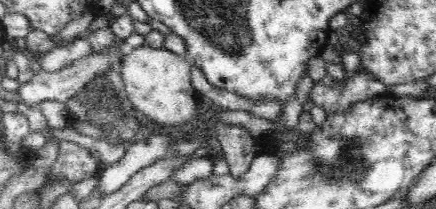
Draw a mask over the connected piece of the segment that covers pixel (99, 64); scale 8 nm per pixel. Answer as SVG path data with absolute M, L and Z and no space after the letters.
M117 39L117 45L109 47L105 53L91 53L89 57L83 57L79 61L74 61L71 65L60 69L59 72L45 72L38 70L34 72L29 82L23 82L16 90L19 97L23 99L24 104L29 107L36 108L41 101L60 101L65 105L65 101L69 101L69 97L77 95L81 88L85 88L97 76L102 76L105 70L110 70L111 66L121 61L121 54L127 52L128 47L125 39Z

